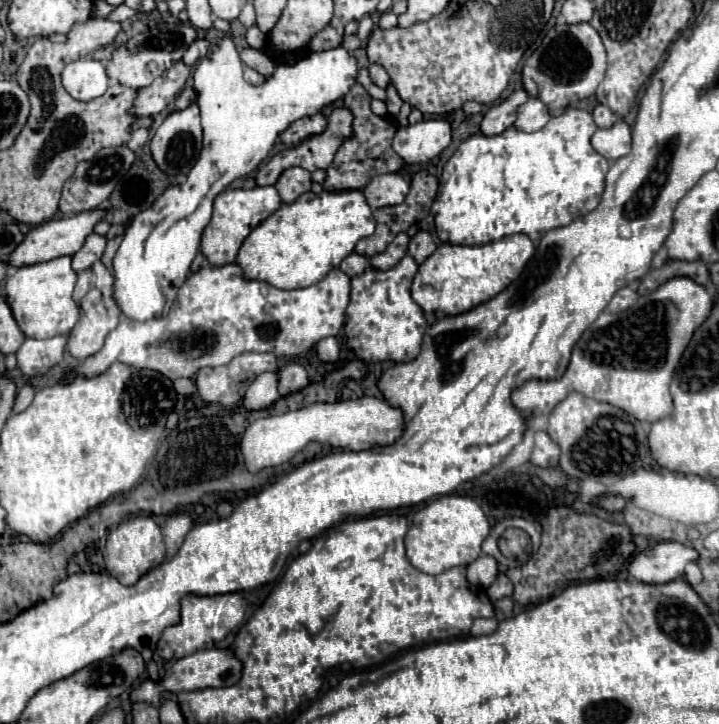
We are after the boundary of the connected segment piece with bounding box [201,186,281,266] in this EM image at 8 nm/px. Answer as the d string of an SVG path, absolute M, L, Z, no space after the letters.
M255 186L251 190L233 190L233 188L223 190L213 202L213 218L201 236L201 252L205 254L209 264L225 266L235 262L235 256L243 240L249 236L249 232L267 216L271 216L279 206L281 206L281 198L275 186Z

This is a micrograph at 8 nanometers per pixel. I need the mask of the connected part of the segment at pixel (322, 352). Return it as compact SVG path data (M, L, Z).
M333 336L329 338L323 338L319 344L317 344L317 356L325 362L335 362L339 358L339 344Z

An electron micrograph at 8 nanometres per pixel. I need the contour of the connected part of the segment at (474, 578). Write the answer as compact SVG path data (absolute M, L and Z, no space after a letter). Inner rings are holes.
M483 554L467 566L467 580L471 586L489 588L495 578L497 578L497 560L491 556Z

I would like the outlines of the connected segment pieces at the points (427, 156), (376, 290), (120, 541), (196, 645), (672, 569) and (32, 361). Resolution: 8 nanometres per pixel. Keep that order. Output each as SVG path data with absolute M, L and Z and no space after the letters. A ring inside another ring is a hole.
M397 118L389 122L397 128L393 138L393 150L405 164L425 164L451 144L451 126L445 120L423 120L409 126L399 126Z
M403 256L393 268L381 272L375 268L367 268L363 274L351 278L351 302L347 306L347 322L345 336L347 348L361 358L363 362L409 362L419 354L421 338L427 330L427 320L423 316L423 308L417 306L411 298L411 282L417 274L417 264L411 256Z
M135 516L121 522L109 536L107 546L103 552L107 572L117 578L125 586L133 586L147 570L159 566L165 558L165 542L161 536L159 526L153 522L151 516Z
M239 592L217 594L217 596L197 596L187 594L181 598L181 620L175 626L169 626L161 640L157 642L157 652L165 660L179 660L197 650L213 648L219 640L223 640L237 624L245 618L245 598Z
M659 542L633 558L629 574L639 582L665 584L681 578L685 574L685 566L697 558L697 550L681 542Z
M55 336L47 340L27 338L23 346L17 350L17 366L27 376L41 376L57 362L61 362L65 352L67 338Z

